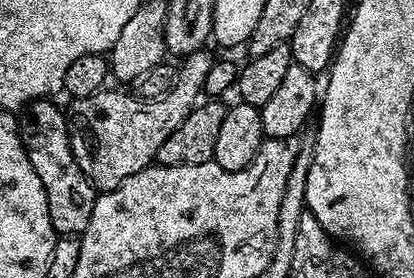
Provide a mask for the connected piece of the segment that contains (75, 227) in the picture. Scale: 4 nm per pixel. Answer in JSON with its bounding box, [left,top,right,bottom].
[18,99,98,235]

